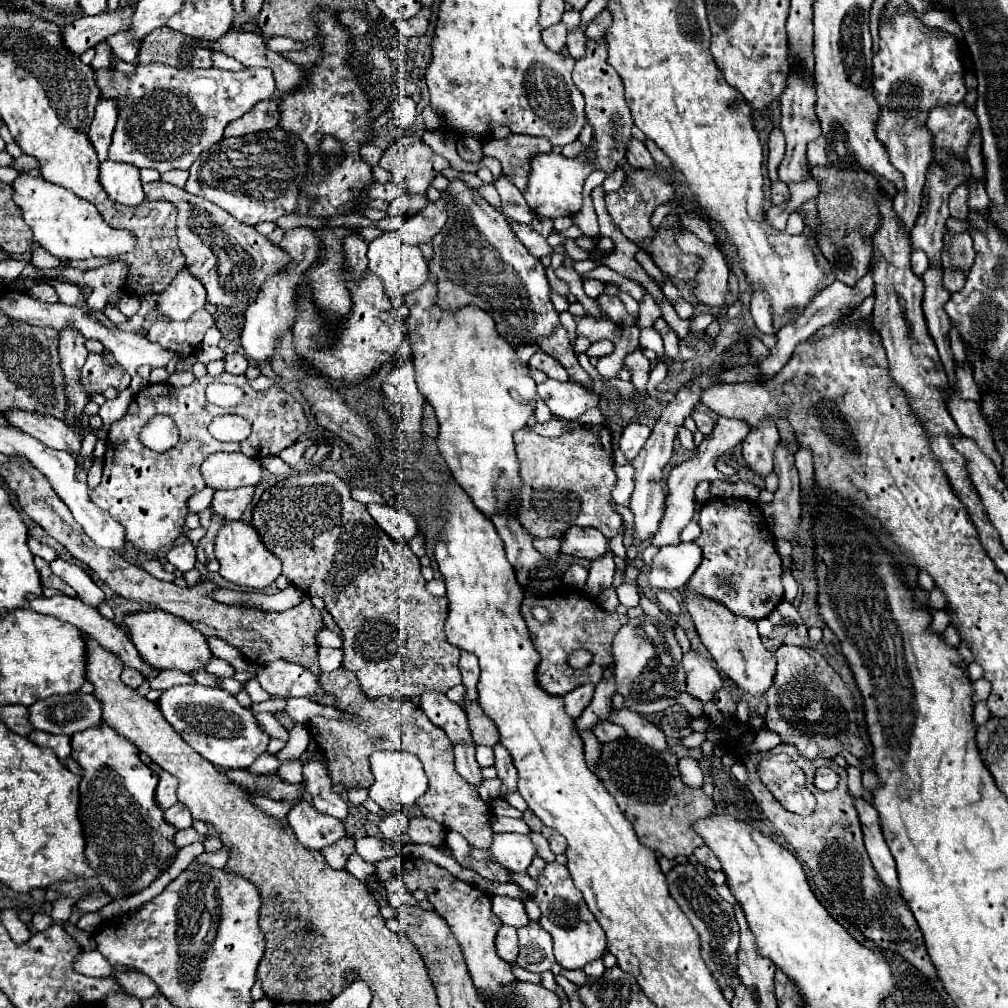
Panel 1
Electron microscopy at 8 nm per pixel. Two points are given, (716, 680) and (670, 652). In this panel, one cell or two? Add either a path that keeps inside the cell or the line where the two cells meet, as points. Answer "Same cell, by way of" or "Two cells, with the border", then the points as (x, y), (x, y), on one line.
Two cells, with the border (683, 654), (682, 665), (686, 676), (686, 693), (694, 697), (694, 699), (698, 699), (698, 701), (701, 701), (703, 704)

